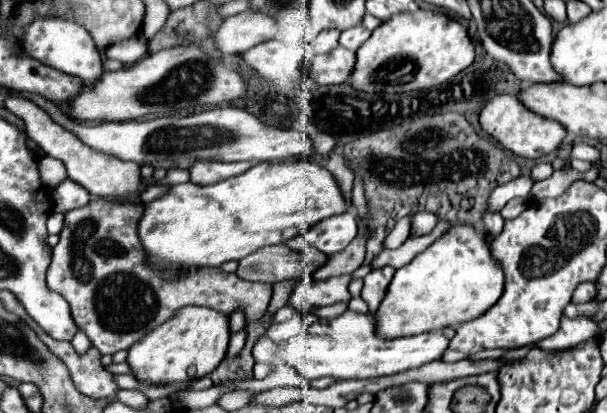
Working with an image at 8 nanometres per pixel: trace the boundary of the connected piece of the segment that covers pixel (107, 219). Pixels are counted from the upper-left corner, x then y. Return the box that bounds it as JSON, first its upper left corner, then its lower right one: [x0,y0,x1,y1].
[47,199,273,353]

